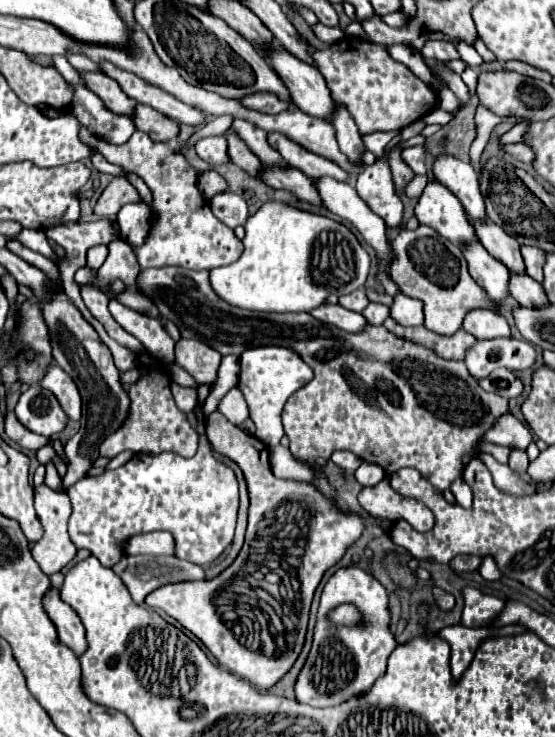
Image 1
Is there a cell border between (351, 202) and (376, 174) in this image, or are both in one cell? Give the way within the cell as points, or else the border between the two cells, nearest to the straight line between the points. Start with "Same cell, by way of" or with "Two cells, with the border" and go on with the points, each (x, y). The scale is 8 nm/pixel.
Two cells, with the border (355, 184), (360, 198), (384, 220), (387, 227)

